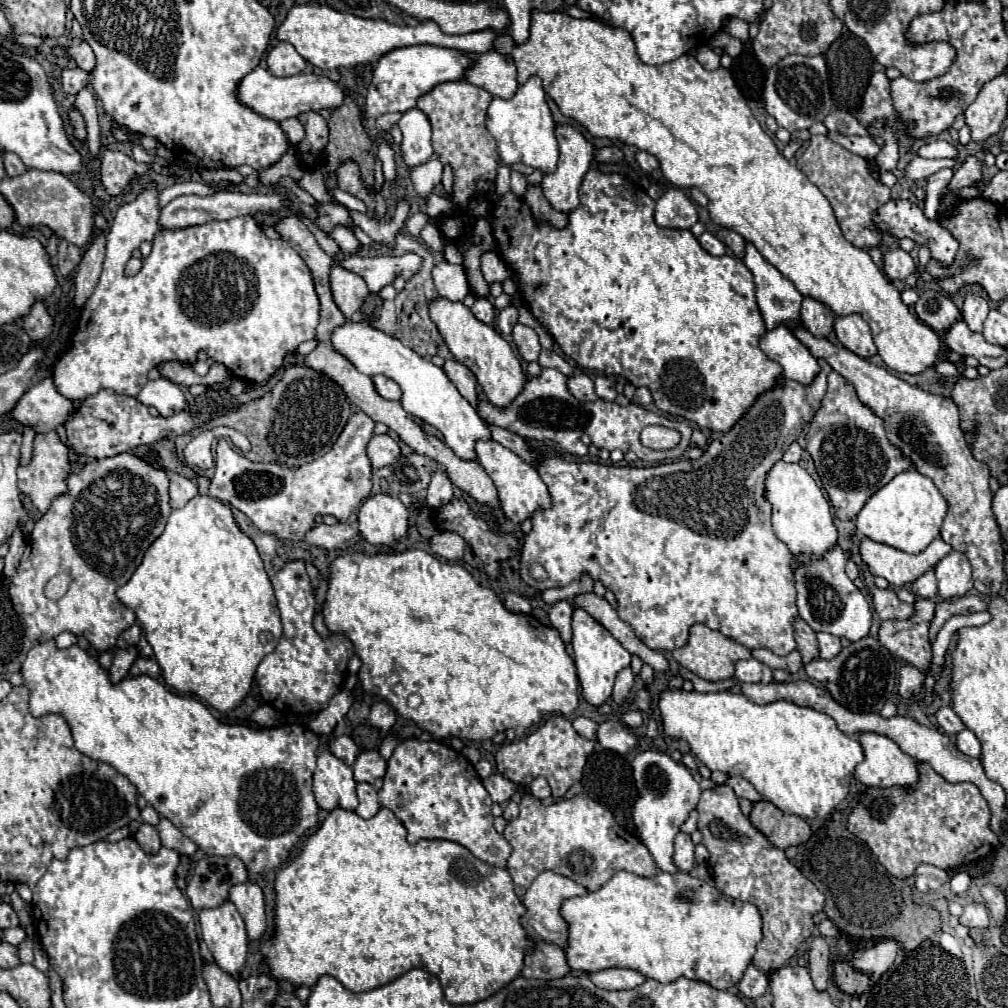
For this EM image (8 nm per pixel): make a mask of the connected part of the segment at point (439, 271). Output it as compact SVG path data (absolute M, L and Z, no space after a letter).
M446 260L437 263L433 269L433 281L437 293L451 301L461 301L465 295L469 295L469 283L463 265L451 264Z

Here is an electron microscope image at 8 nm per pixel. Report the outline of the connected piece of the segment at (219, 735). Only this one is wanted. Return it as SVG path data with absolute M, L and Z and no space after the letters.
M43 641L27 653L21 671L25 685L31 689L31 715L63 715L73 731L75 747L81 753L129 777L147 803L177 825L177 829L207 855L239 857L251 873L271 873L287 861L301 835L319 823L319 807L311 789L311 743L315 769L319 737L307 727L297 723L269 729L225 725L217 721L199 699L181 697L147 675L125 677L121 683L113 685L107 671L77 645L57 649L55 641Z

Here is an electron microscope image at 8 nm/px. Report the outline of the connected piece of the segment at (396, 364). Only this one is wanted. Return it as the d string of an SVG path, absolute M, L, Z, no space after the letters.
M345 321L345 325L339 325L331 331L331 345L337 353L347 357L357 371L361 371L361 365L363 365L363 373L369 377L381 373L397 381L403 391L403 399L401 399L403 409L409 415L415 415L427 421L429 425L433 425L435 429L439 429L445 437L447 447L451 447L459 459L475 461L477 459L475 443L491 439L489 427L477 415L475 407L455 389L455 385L445 375L445 371L433 365L431 361L423 359L421 355L417 355L399 339L375 329L367 321L357 321L357 323Z

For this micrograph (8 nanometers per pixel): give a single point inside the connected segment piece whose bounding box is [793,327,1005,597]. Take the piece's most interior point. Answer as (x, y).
(924, 426)

